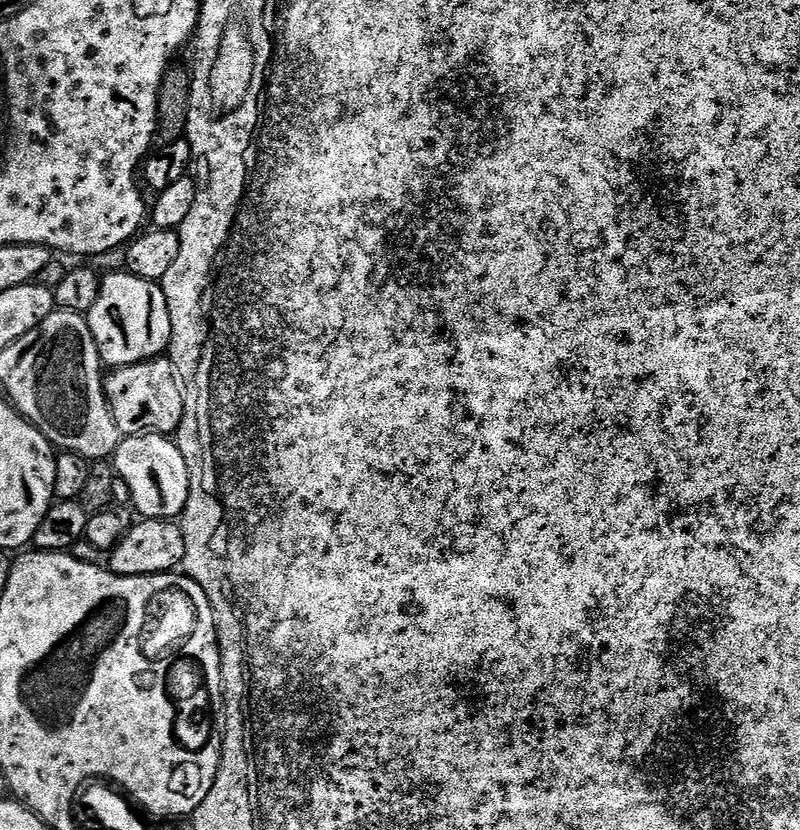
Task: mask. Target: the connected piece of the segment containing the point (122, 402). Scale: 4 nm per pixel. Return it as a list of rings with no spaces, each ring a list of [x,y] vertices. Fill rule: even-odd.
[[[167,355],[109,371],[104,376],[104,393],[121,437],[146,434],[171,437],[180,428],[184,417],[185,389]]]

